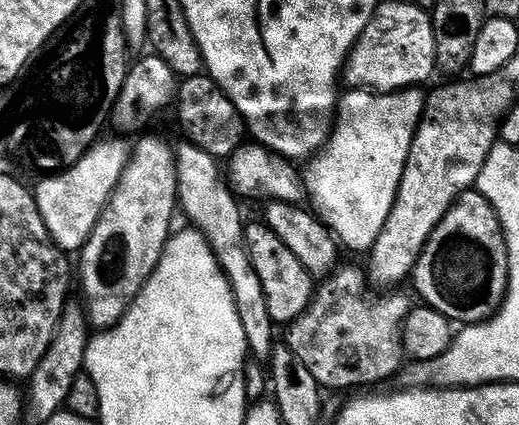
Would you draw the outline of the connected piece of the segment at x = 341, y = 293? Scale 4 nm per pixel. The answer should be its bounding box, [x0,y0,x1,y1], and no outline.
[283,263,411,390]

